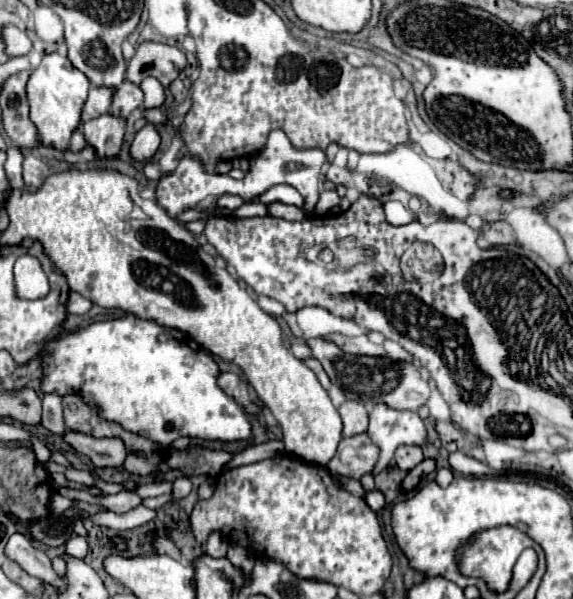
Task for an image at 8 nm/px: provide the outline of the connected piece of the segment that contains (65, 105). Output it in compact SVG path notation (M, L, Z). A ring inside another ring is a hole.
M57 52L43 56L39 68L31 74L27 82L27 98L31 106L31 122L37 126L39 140L45 146L53 146L55 150L67 150L73 132L81 124L81 112L87 102L89 78L79 72L69 58L59 56Z

